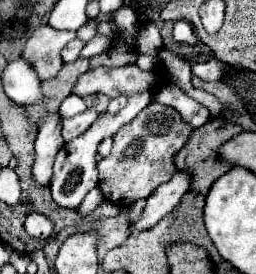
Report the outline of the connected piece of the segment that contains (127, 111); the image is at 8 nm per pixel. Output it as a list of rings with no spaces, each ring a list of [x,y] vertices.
[[[145,90],[145,92],[139,92],[139,94],[129,96],[127,106],[125,106],[119,114],[109,114],[109,112],[99,114],[97,120],[93,122],[93,126],[91,126],[85,134],[81,134],[81,136],[77,136],[75,140],[67,142],[67,144],[59,150],[59,154],[55,156],[55,164],[53,164],[53,166],[55,166],[55,178],[51,180],[51,194],[53,194],[53,200],[55,200],[59,206],[63,206],[63,208],[77,208],[77,206],[83,202],[85,194],[87,194],[91,188],[97,186],[97,182],[99,182],[99,180],[97,180],[97,178],[99,178],[99,174],[97,174],[97,146],[99,146],[105,138],[115,136],[121,126],[125,126],[127,122],[131,122],[143,108],[147,108],[147,106],[151,104],[151,100],[155,98],[155,94],[157,94],[157,92],[153,92],[153,90]]]

